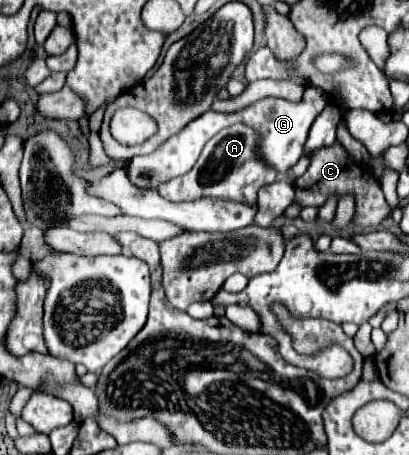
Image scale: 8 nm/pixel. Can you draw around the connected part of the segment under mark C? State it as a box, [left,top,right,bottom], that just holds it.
[292,140,392,228]

